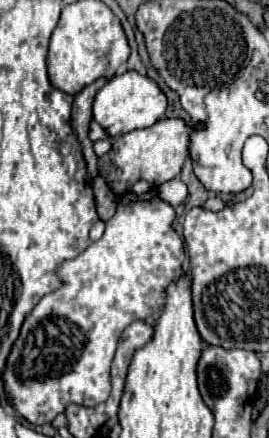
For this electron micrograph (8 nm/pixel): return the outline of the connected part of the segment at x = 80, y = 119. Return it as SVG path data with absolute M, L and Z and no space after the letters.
M98 78L90 86L86 86L80 94L76 94L74 106L72 106L72 128L74 128L76 136L78 136L80 146L82 146L82 152L84 152L90 176L98 176L98 156L94 154L92 140L88 138L88 124L92 120L94 96L100 90L100 86L104 86L104 82L108 82L108 80L106 78Z

